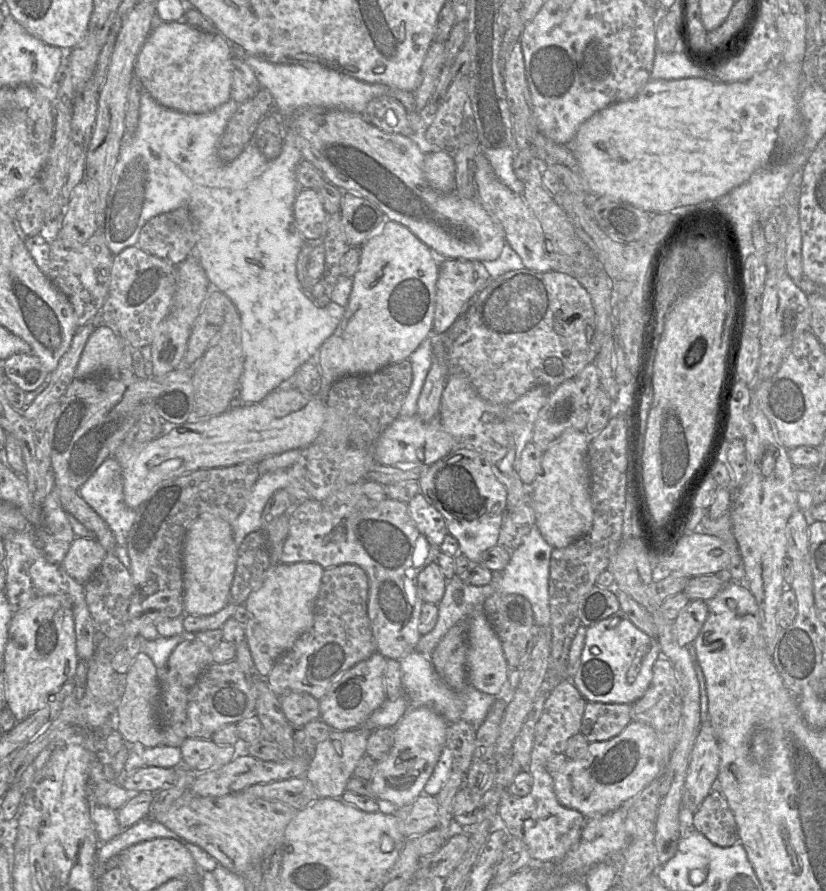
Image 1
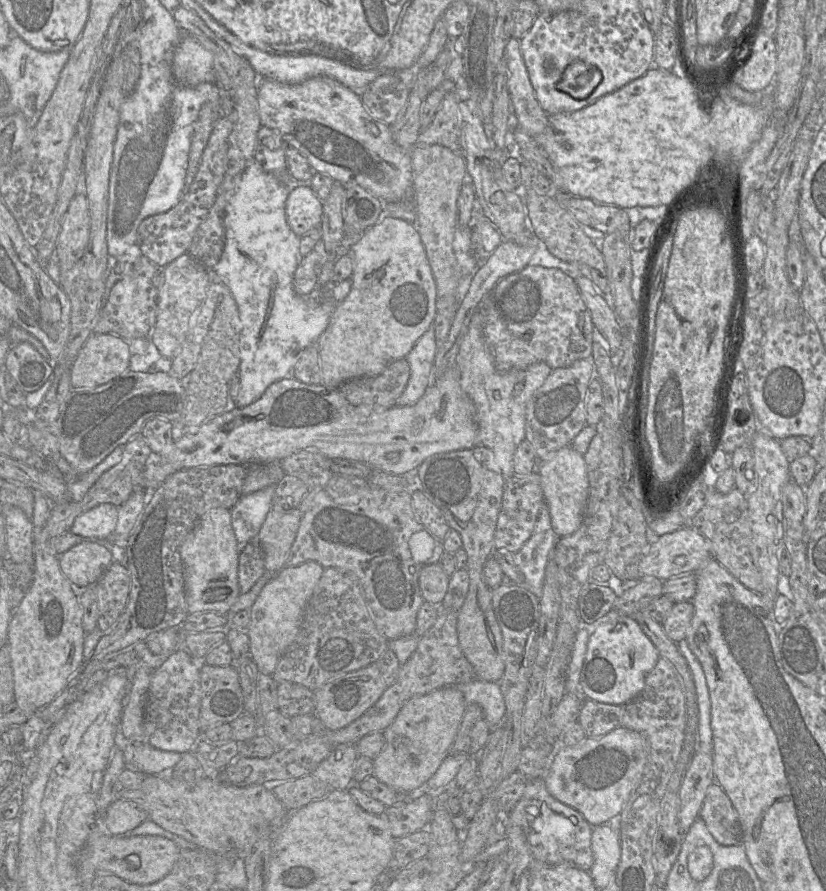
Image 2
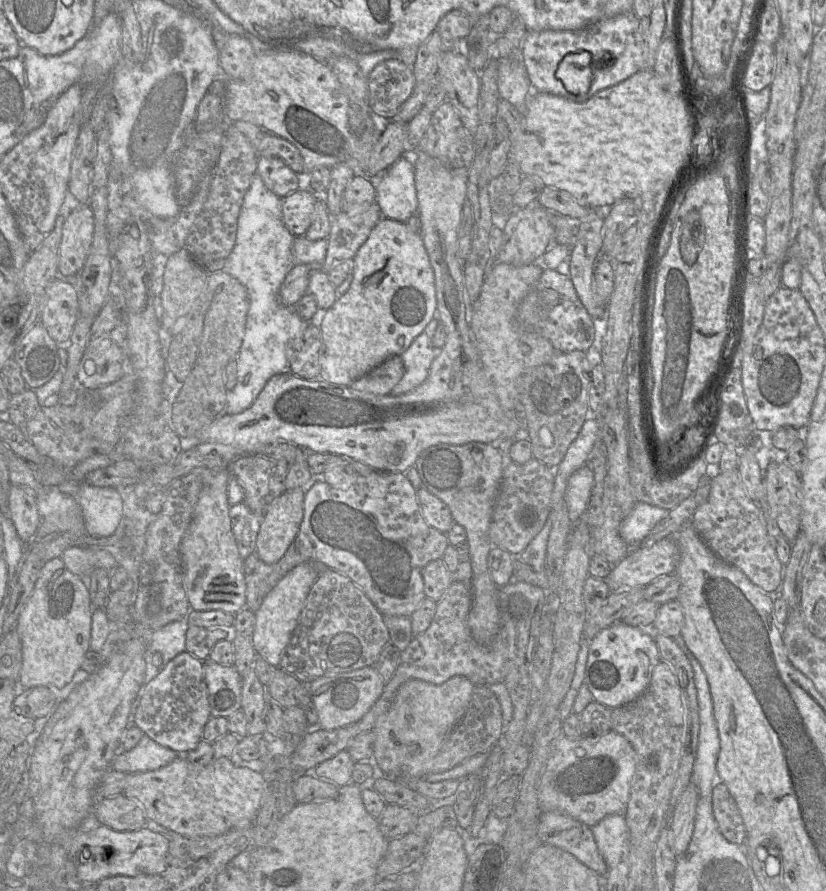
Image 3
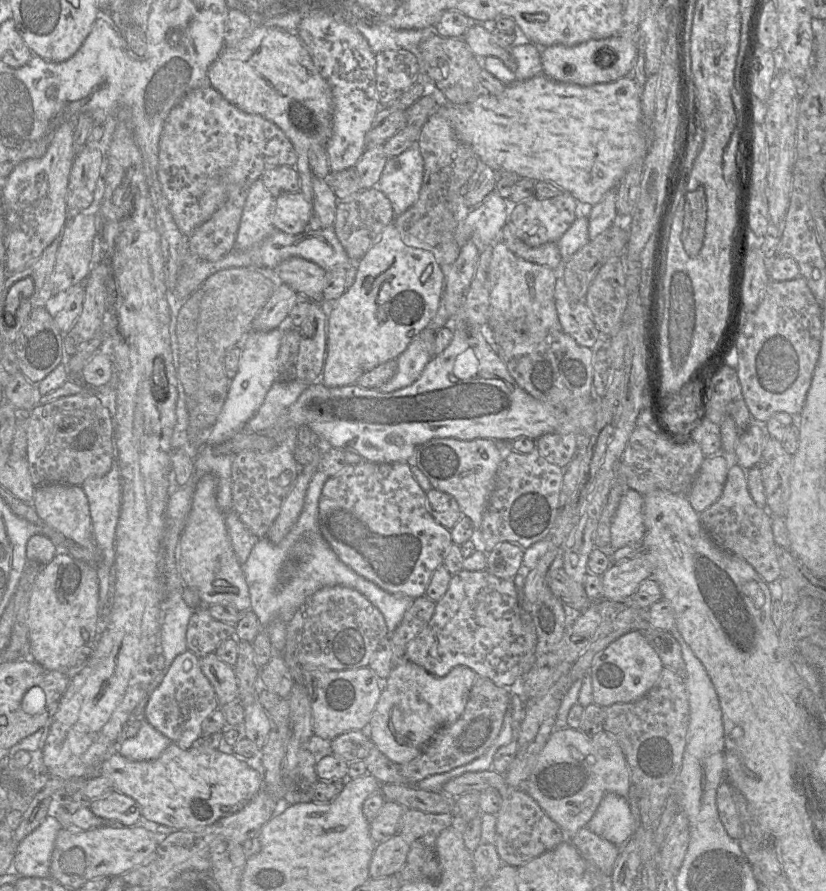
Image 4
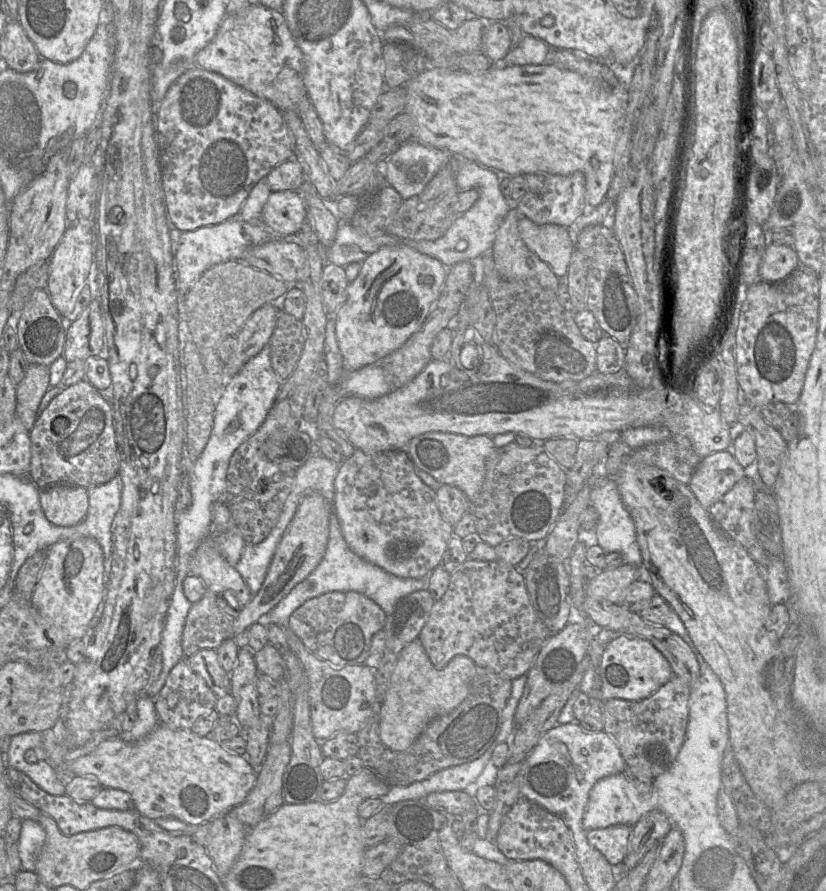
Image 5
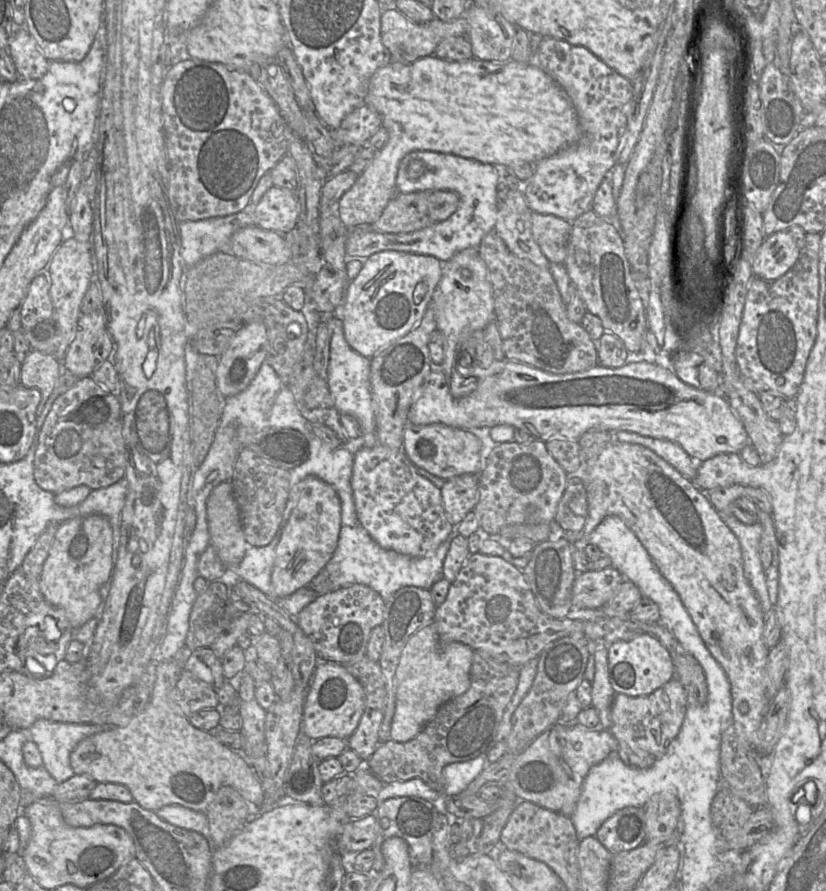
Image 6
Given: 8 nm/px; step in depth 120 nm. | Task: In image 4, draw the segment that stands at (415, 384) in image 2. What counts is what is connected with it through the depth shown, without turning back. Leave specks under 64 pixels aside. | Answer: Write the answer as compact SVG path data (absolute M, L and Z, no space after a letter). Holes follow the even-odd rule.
M427 327L413 337L406 350L396 358L396 373L378 391L390 393L411 385L420 377L428 362L435 356L435 332Z

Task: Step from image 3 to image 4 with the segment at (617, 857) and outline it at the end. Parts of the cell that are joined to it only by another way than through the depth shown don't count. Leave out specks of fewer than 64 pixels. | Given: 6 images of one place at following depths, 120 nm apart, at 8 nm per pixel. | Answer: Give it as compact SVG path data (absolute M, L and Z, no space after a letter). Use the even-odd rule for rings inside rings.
M607 793L587 826L592 832L622 847L634 833L634 817L627 798Z

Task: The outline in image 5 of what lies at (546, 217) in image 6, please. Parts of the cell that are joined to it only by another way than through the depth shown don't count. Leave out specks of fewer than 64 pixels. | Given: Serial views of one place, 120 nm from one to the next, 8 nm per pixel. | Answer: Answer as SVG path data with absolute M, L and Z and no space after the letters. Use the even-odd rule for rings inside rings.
M520 217L518 231L528 249L548 264L558 278L566 275L575 249L567 228L557 224L538 225Z

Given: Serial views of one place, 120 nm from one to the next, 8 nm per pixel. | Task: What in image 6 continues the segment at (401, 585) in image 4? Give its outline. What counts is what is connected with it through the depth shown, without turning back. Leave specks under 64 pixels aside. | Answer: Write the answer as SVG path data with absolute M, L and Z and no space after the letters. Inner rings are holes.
M382 444L359 447L354 453L351 487L359 522L382 548L424 557L455 529L446 516L441 489L417 473L403 449Z

